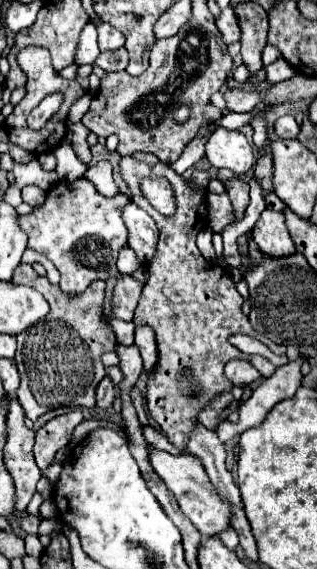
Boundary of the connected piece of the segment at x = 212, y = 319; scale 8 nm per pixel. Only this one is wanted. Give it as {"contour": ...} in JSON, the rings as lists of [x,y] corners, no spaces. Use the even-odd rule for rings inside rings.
{"contour":[[[125,156],[121,158],[121,174],[131,190],[131,200],[139,208],[143,208],[157,222],[159,228],[157,254],[147,264],[149,280],[141,292],[141,300],[137,304],[133,320],[135,326],[153,328],[159,348],[159,366],[147,382],[147,408],[153,420],[167,434],[169,442],[175,444],[179,450],[185,450],[187,432],[191,432],[191,426],[197,422],[195,412],[203,408],[215,394],[225,390],[229,392],[233,386],[223,374],[223,366],[229,360],[243,358],[251,362],[263,378],[269,378],[275,372],[275,366],[269,360],[253,354],[243,354],[233,344],[229,344],[229,338],[237,332],[245,332],[247,336],[267,344],[279,356],[285,354],[285,344],[275,344],[269,338],[263,338],[255,330],[251,330],[247,316],[241,314],[243,298],[237,292],[229,272],[209,266],[209,262],[205,262],[199,248],[195,246],[197,232],[203,230],[207,224],[207,204],[203,192],[189,188],[183,176],[175,174],[164,162],[151,166],[137,162],[131,156]],[[147,176],[163,176],[169,180],[175,192],[177,206],[173,216],[159,214],[143,196],[141,182]]]}

